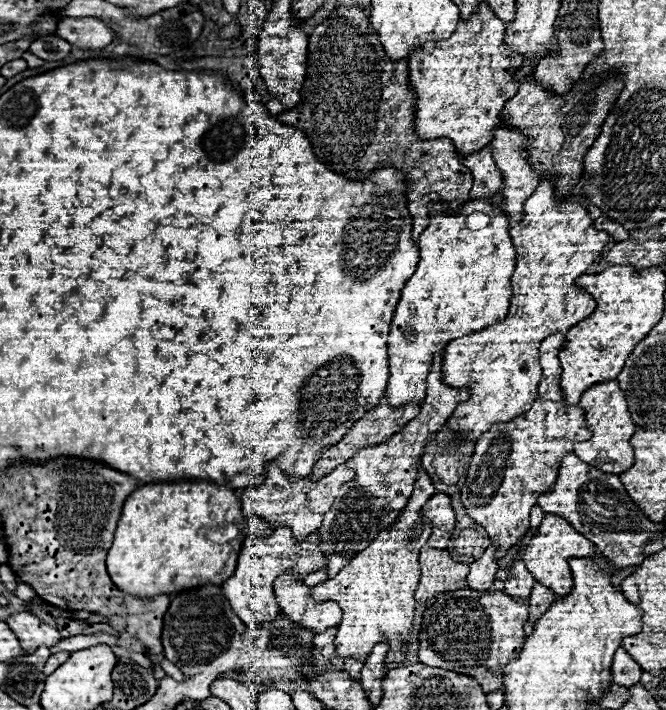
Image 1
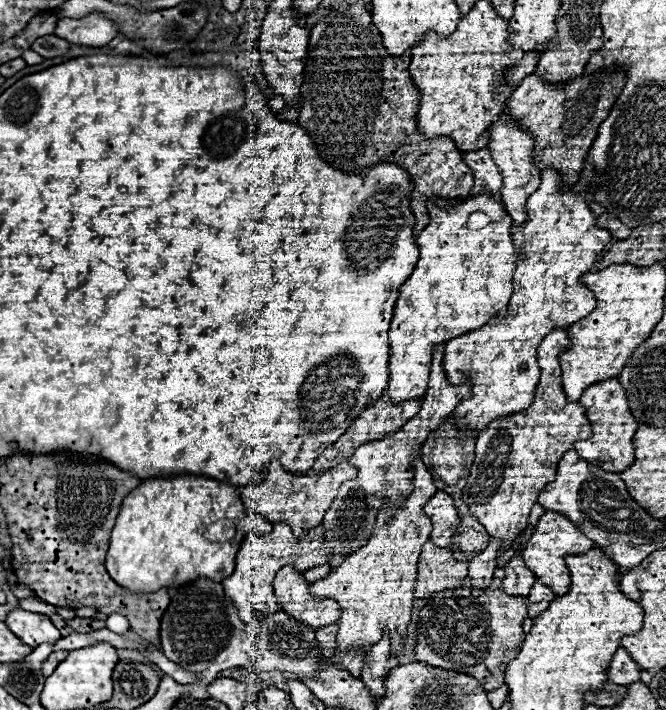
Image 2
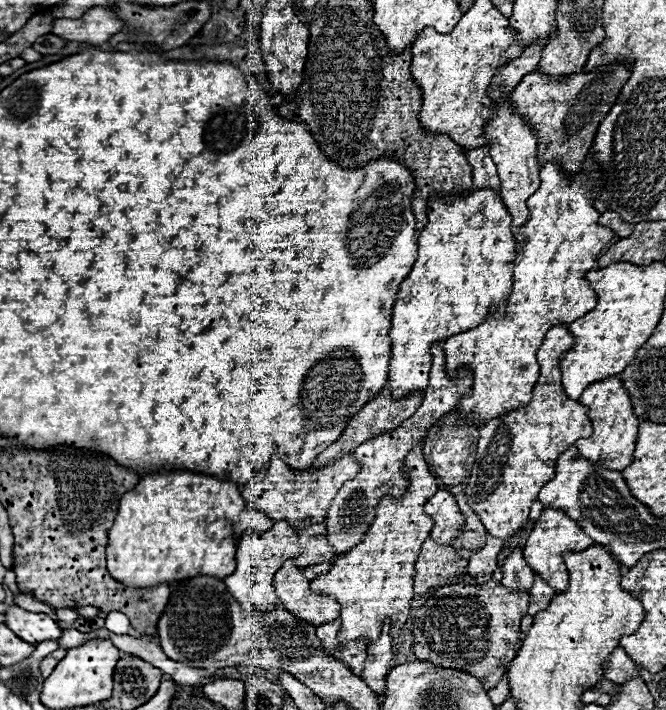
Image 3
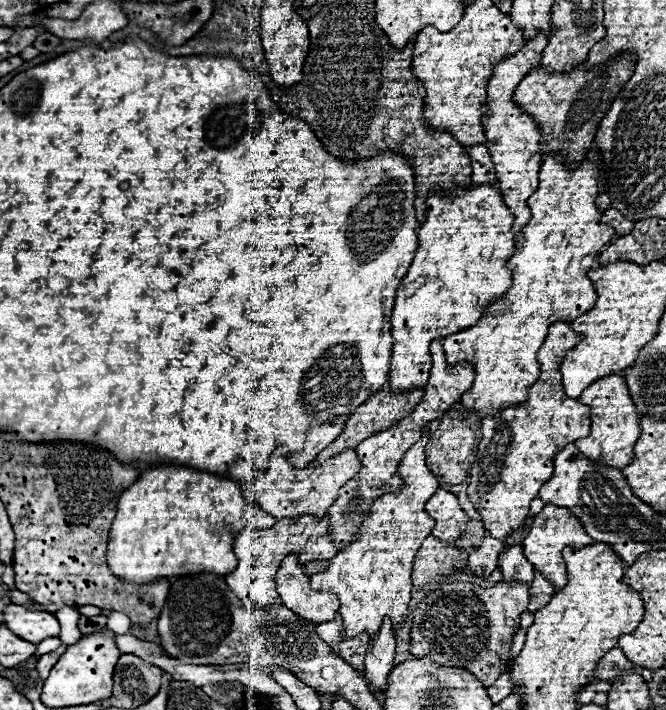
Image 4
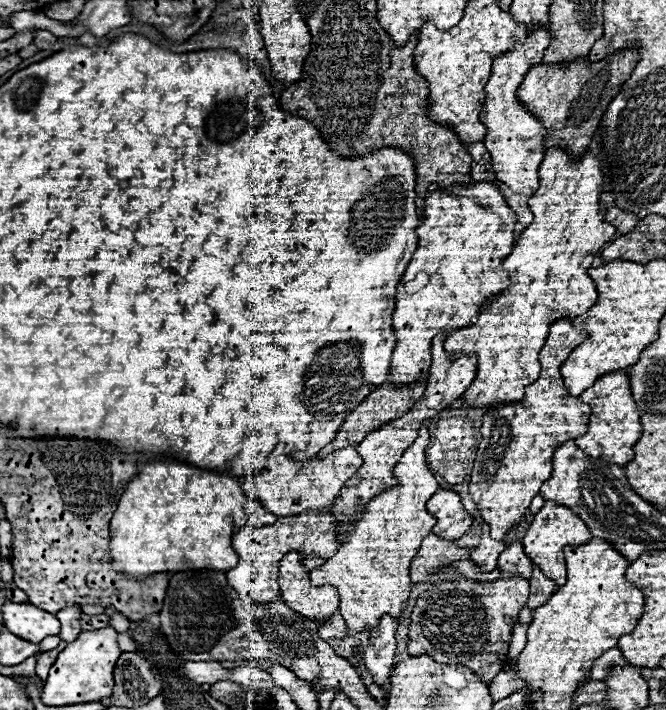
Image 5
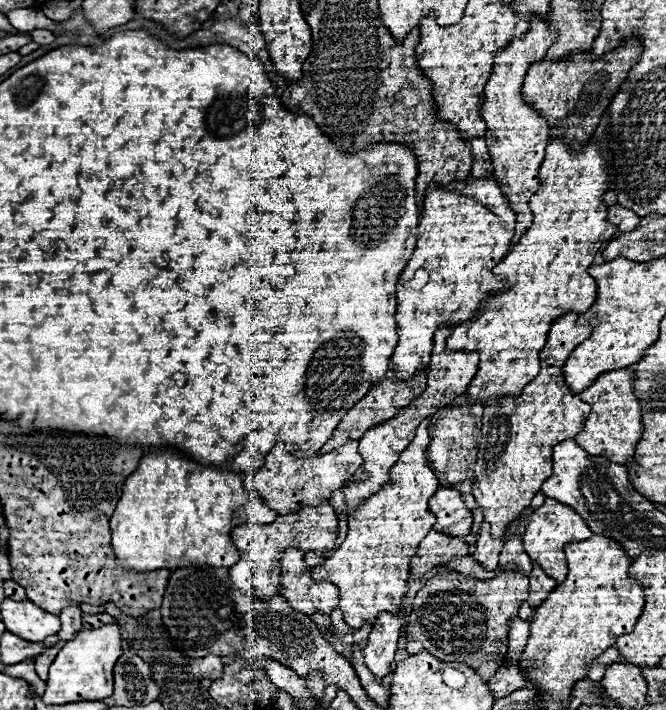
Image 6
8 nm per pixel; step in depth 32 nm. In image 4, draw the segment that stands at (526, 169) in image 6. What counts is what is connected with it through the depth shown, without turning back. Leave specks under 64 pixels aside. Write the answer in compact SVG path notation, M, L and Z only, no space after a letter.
M538 34L528 44L524 44L516 56L510 56L510 58L502 60L500 64L496 64L492 78L488 82L488 88L486 88L488 90L488 110L490 110L490 114L482 120L484 130L486 130L486 146L492 154L494 166L496 166L498 190L514 214L514 232L520 232L520 228L530 222L530 210L526 206L526 200L536 192L538 182L540 182L538 180L540 128L538 128L538 124L532 122L532 118L528 114L520 112L520 108L512 100L512 94L514 94L514 88L520 84L520 80L532 68L536 68L540 64L542 50L546 48L546 44L548 44L548 36Z

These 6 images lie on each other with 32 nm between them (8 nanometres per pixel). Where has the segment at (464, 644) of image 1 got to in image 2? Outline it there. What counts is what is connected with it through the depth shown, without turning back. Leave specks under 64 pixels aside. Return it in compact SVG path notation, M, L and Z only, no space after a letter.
M470 586L442 590L420 610L416 658L474 676L486 692L492 692L504 684L504 668L520 652L520 644L524 642L522 622L526 616L528 598L510 596L504 590L476 590Z

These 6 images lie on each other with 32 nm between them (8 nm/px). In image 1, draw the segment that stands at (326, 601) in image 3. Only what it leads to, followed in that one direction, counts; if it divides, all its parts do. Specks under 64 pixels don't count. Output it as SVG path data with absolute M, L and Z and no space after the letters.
M282 572L274 582L276 602L280 612L292 618L296 624L322 634L328 628L336 628L342 620L342 610L334 602L316 604L310 596L310 588L296 580L290 572Z

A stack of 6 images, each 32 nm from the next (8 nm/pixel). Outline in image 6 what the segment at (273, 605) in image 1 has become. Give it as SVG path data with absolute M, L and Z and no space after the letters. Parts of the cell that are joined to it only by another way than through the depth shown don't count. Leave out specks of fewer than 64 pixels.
M330 504L318 508L302 508L296 514L278 516L276 522L266 526L244 524L234 528L232 542L240 552L240 560L230 568L230 580L244 592L244 596L254 596L258 600L268 600L278 592L280 583L280 559L288 548L300 548L302 552L316 552L318 556L332 556L336 550L338 520Z

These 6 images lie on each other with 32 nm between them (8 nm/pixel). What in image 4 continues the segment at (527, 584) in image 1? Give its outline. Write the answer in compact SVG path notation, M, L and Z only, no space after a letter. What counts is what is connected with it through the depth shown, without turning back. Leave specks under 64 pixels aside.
M512 546L508 552L504 552L500 556L500 570L504 580L508 582L516 582L520 580L520 584L532 584L532 576L534 576L534 568L532 564L524 558L522 554L522 546Z

